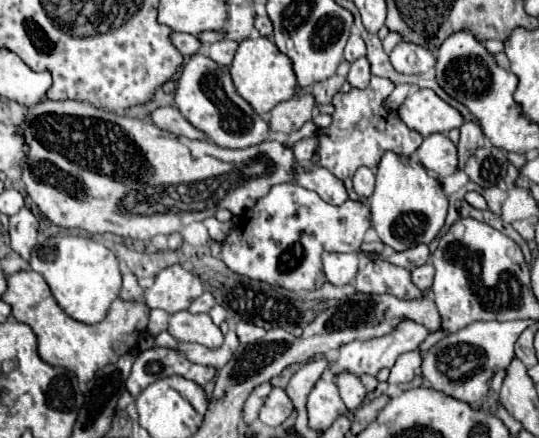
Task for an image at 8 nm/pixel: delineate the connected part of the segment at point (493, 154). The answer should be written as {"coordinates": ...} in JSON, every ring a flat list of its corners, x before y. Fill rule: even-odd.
{"coordinates":[[483,146,469,156,463,170,475,184,487,188,487,186,495,186,499,180,505,178,507,164,509,162,499,148]]}

